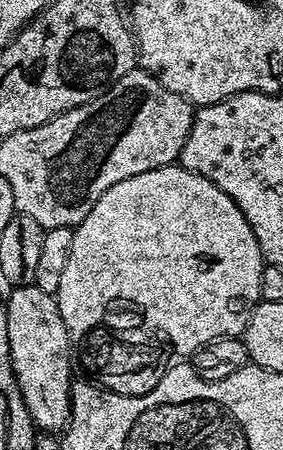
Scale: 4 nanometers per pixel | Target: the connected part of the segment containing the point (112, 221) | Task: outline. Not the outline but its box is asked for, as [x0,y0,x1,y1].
[55,163,262,397]

